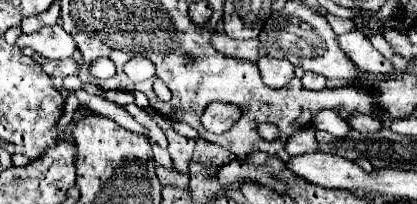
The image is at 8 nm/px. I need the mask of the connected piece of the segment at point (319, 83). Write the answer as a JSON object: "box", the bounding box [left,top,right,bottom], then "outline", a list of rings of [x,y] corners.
{"box":[302,72,326,90],"outline":[[[306,72],[302,76],[302,86],[308,88],[308,90],[322,90],[326,86],[326,78],[320,76],[320,74],[312,74],[312,72]]]}

